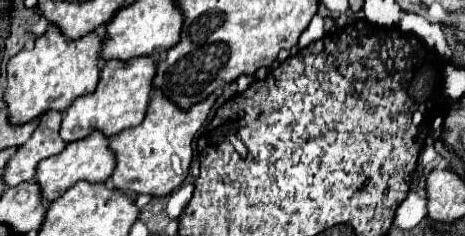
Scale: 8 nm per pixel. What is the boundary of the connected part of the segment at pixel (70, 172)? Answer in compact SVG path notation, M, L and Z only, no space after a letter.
M94 130L86 138L68 142L66 148L58 156L50 156L50 158L42 160L38 164L38 170L36 170L36 180L42 186L42 196L48 202L52 202L80 180L106 182L112 176L114 166L116 166L116 154L110 148L110 138L102 130Z

